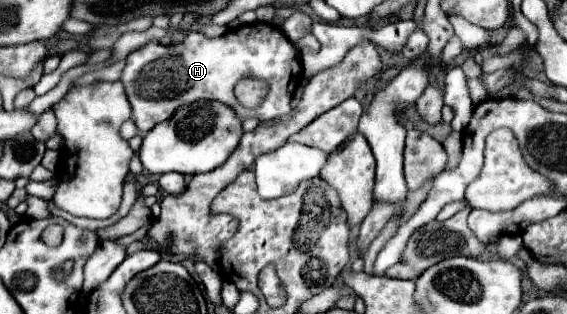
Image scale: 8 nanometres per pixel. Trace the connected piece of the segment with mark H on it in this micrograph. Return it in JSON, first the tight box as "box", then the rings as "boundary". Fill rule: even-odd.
{"box":[122,23,302,133],"boundary":[[[252,23],[216,39],[208,39],[202,33],[190,33],[184,39],[186,41],[178,45],[148,43],[126,57],[122,83],[132,105],[132,119],[140,133],[148,133],[180,105],[198,99],[218,99],[234,107],[242,119],[258,117],[260,121],[268,121],[292,111],[290,101],[298,89],[298,81],[302,81],[302,65],[300,53],[278,25]],[[242,77],[268,83],[268,95],[256,109],[246,109],[234,95],[234,87]]]}

